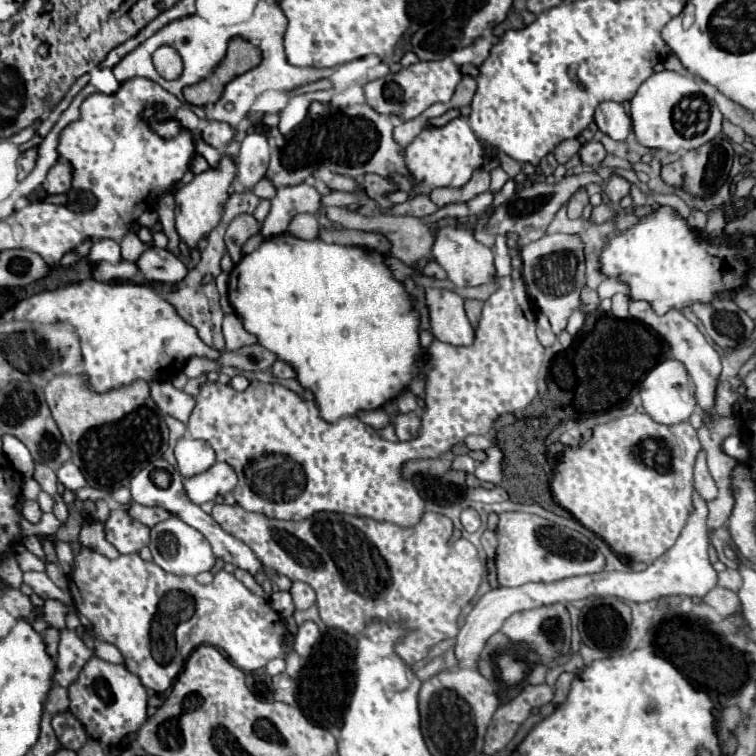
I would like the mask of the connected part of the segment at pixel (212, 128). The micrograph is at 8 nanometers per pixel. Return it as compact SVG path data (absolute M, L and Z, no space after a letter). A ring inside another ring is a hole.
M209 121L201 135L211 147L223 149L233 139L233 127L229 123L223 123L223 121Z

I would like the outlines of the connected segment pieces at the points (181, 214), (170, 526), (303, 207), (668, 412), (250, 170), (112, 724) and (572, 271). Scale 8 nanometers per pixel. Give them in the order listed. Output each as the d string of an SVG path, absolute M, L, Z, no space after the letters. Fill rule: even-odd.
M223 157L219 169L209 169L201 175L195 175L195 179L187 185L183 185L175 193L175 231L183 243L187 243L189 249L199 247L201 239L219 223L219 215L223 213L223 203L227 203L227 187L235 181L235 165Z
M179 517L161 521L151 529L149 549L153 553L153 561L161 569L165 569L167 573L173 573L173 575L193 575L195 577L197 573L211 571L211 567L215 565L215 555L211 551L209 541L203 537L203 533L199 533L191 525L183 523Z
M307 183L279 187L277 195L271 199L269 215L263 221L261 235L273 237L287 231L287 225L297 213L317 213L321 209L321 195L315 187Z
M665 359L659 365L655 365L641 381L639 395L641 395L643 409L647 411L647 415L661 425L675 425L675 423L687 421L691 417L691 413L697 409L693 379L689 377L685 365L677 359ZM653 375L655 375L655 379L651 379Z
M251 133L243 139L239 151L239 185L241 187L255 187L265 177L269 165L269 145L267 137L261 133Z
M91 657L81 669L69 691L69 711L83 723L89 737L103 745L119 743L127 733L135 733L147 719L147 691L139 677L125 665L115 665L99 657Z
M545 235L521 249L523 259L523 281L527 293L535 299L539 309L549 317L551 329L559 335L567 327L569 315L579 307L579 293L585 285L585 255L583 243L577 235Z

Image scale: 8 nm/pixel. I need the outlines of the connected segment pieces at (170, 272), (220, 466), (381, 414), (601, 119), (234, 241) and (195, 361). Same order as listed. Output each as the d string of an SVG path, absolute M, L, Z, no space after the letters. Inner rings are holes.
M149 247L141 253L141 257L135 261L139 273L147 281L159 281L159 283L179 283L187 275L187 267L181 259L171 255L165 249Z
M215 463L205 473L189 477L183 481L185 495L191 503L201 505L213 501L217 495L225 495L235 487L235 471L227 463Z
M375 409L375 411L361 411L359 419L367 425L371 425L373 429L383 429L387 425L391 425L391 417L383 411L383 409Z
M605 101L595 111L597 127L615 141L623 141L631 133L631 119L621 103Z
M237 215L229 223L229 227L225 231L225 245L227 245L229 253L235 253L237 255L239 249L241 249L241 245L251 235L255 235L257 231L259 231L259 227L257 227L257 221L253 219L253 215Z
M191 357L187 361L187 365L183 367L183 373L187 377L199 377L201 373L209 373L209 371L217 371L219 365L211 359L205 359L205 357Z

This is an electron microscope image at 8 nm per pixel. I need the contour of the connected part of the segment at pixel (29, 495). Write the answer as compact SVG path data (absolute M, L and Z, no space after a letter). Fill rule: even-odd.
M25 479L23 481L23 499L27 501L27 499L37 499L37 495L39 495L39 491L41 491L41 487L39 487L39 483L35 481L35 479Z

